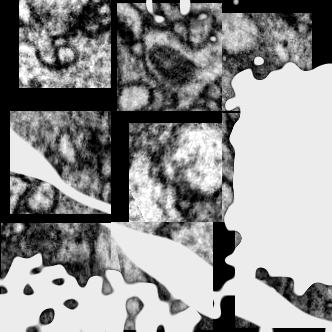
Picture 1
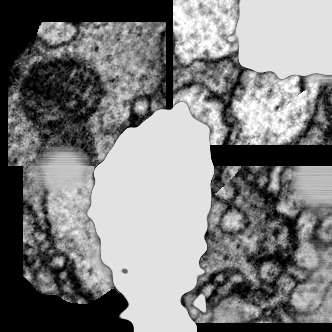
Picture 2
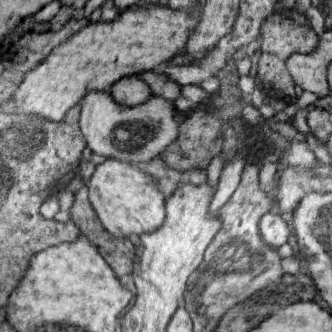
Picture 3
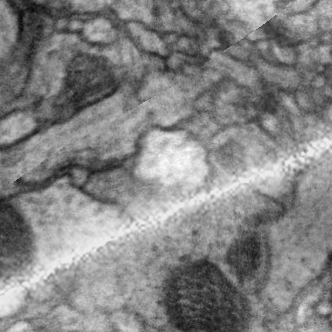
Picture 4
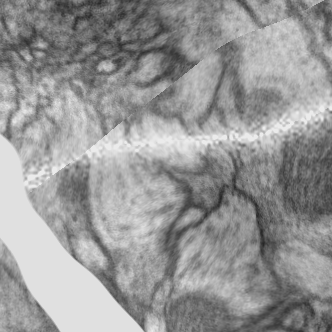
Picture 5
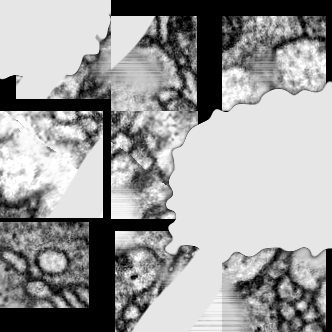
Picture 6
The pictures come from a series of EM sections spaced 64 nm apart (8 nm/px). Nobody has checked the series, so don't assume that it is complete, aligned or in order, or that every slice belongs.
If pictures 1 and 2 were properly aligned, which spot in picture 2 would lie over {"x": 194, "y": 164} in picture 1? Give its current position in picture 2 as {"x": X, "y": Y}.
{"x": 205, "y": 116}

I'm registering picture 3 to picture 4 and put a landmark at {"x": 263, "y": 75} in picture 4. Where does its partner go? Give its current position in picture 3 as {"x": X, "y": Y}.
{"x": 231, "y": 105}

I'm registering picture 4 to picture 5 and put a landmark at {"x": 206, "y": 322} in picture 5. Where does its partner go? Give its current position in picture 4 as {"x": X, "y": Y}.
{"x": 2, "y": 245}

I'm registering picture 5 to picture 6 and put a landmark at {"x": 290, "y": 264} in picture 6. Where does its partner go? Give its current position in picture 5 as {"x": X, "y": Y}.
{"x": 212, "y": 92}

